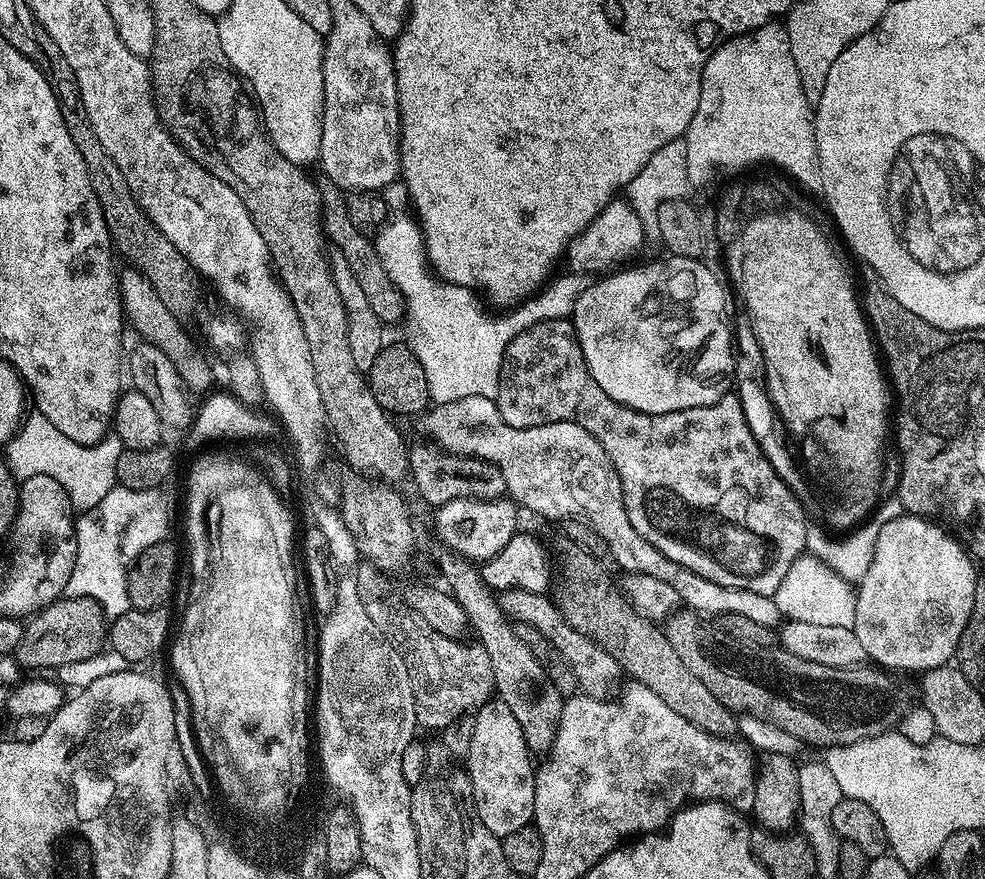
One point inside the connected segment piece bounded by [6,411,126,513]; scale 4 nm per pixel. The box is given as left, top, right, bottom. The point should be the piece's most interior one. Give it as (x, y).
(87, 472)

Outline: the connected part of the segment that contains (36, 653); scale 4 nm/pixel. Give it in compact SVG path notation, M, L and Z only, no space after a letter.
M84 596L59 598L55 603L40 609L24 624L22 642L18 642L14 659L24 670L27 668L57 670L68 662L79 662L94 657L101 652L105 644L106 618L95 602Z

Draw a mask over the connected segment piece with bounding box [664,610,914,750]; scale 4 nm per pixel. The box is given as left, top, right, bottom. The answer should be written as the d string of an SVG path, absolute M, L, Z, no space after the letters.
M680 610L674 614L665 625L664 633L667 640L670 642L670 646L673 646L674 650L678 653L678 658L682 659L686 668L690 674L694 675L702 686L705 686L706 690L710 691L710 694L717 698L718 702L726 706L728 709L738 713L750 715L752 717L761 718L764 722L773 723L774 726L781 727L786 733L791 734L801 744L808 746L816 746L819 750L827 750L830 748L836 748L838 745L852 745L854 742L862 742L866 738L874 738L881 736L883 732L893 731L899 725L900 720L914 707L914 700L912 700L912 692L897 678L891 671L885 670L879 666L869 666L867 663L861 662L854 668L835 668L834 666L822 666L822 662L806 662L806 658L798 658L794 654L790 654L784 648L779 646L761 647L760 649L745 649L742 654L736 654L737 649L731 641L723 640L710 626L709 628L704 624L706 623L697 613L690 610Z

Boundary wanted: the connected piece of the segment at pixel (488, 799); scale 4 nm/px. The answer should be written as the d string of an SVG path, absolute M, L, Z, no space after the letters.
M496 698L483 704L474 715L474 738L466 757L466 771L473 784L473 802L483 826L503 838L533 823L534 762L522 738L522 730L518 722L514 722L514 714L510 714L501 700Z

